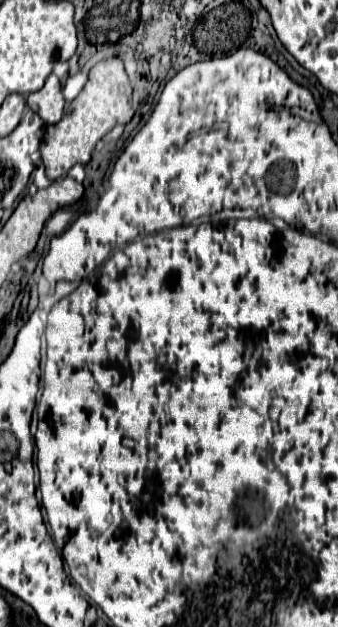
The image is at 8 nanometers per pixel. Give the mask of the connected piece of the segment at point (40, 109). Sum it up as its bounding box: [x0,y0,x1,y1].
[27,73,65,125]

